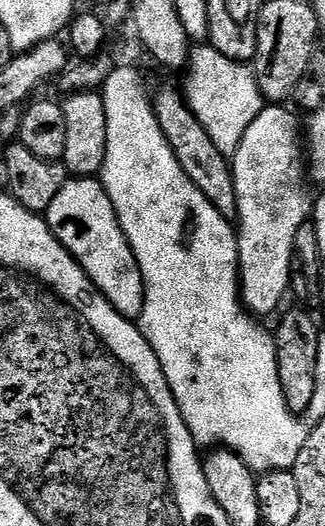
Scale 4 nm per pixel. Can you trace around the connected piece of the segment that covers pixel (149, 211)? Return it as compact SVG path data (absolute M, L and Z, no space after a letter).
M115 68L112 74L107 77L102 99L106 109L106 119L108 120L108 148L106 149L106 159L104 160L100 181L112 200L112 208L116 212L120 228L136 256L136 264L140 268L144 280L146 303L140 319L142 335L148 340L156 360L160 360L160 368L164 372L166 383L174 397L174 404L180 408L180 416L184 420L184 424L190 430L190 435L193 436L199 447L210 448L215 446L232 450L240 455L244 460L244 464L248 464L250 469L255 472L290 470L296 464L296 456L300 456L300 448L304 448L308 426L302 423L303 419L299 415L290 411L284 400L284 392L280 388L280 376L276 364L276 348L274 347L271 331L269 329L266 331L264 327L257 326L254 323L257 321L243 307L240 297L240 279L238 277L238 236L231 219L225 218L206 199L204 192L200 192L200 188L196 188L194 181L180 168L180 164L176 160L176 156L158 123L155 103L152 101L151 95L150 98L146 95L146 90L142 87L142 78L136 71Z

